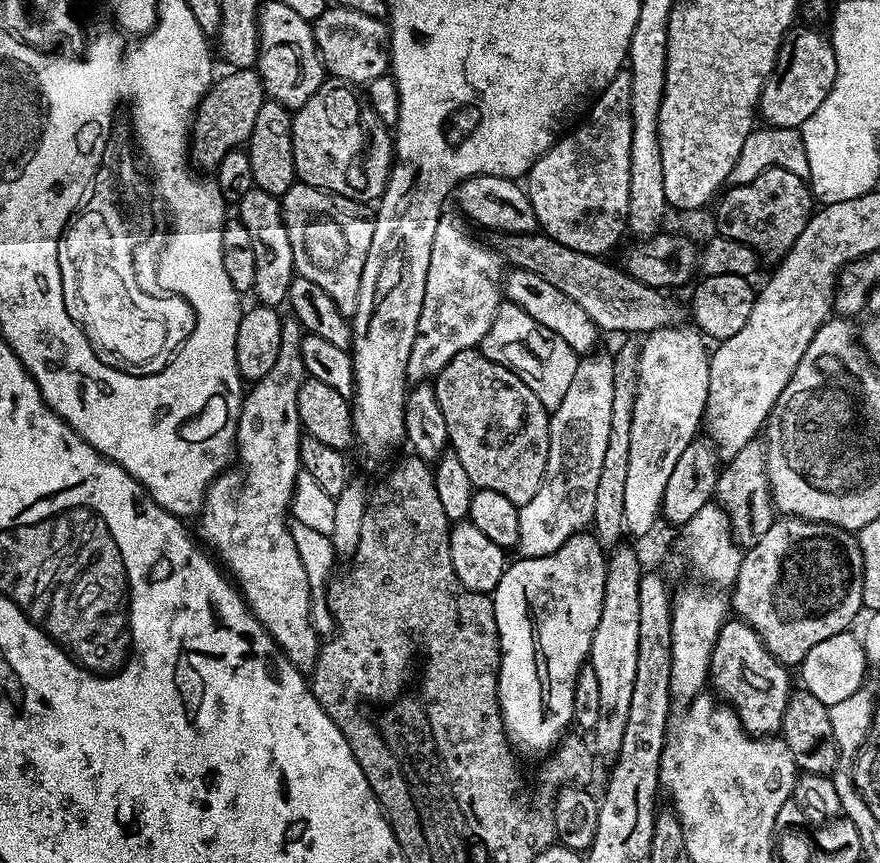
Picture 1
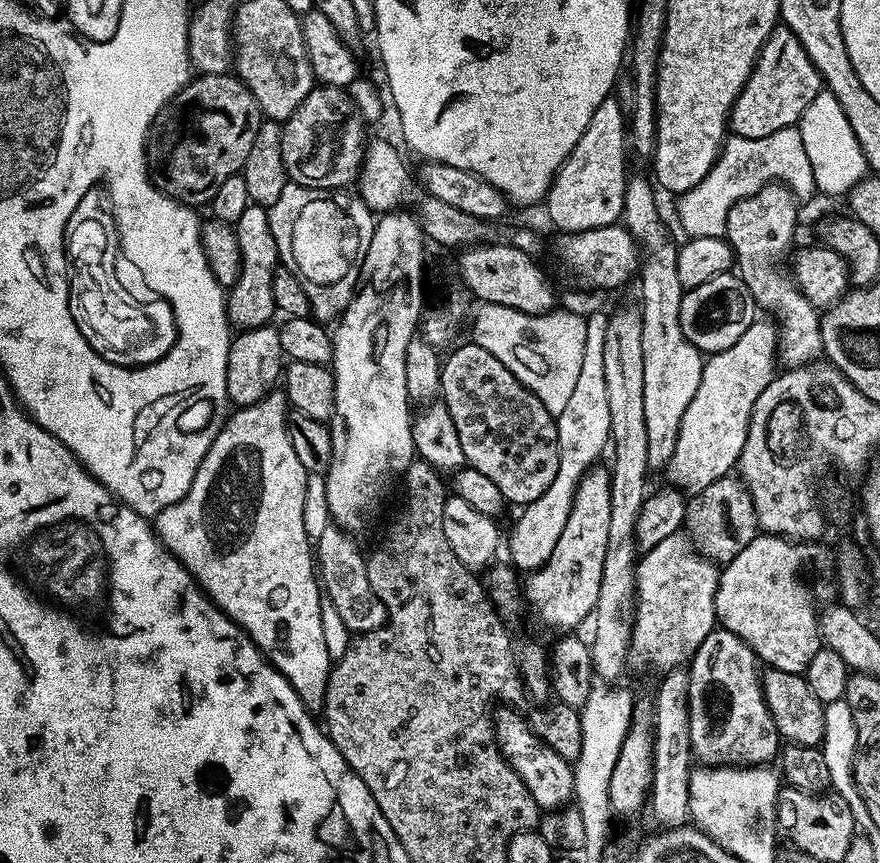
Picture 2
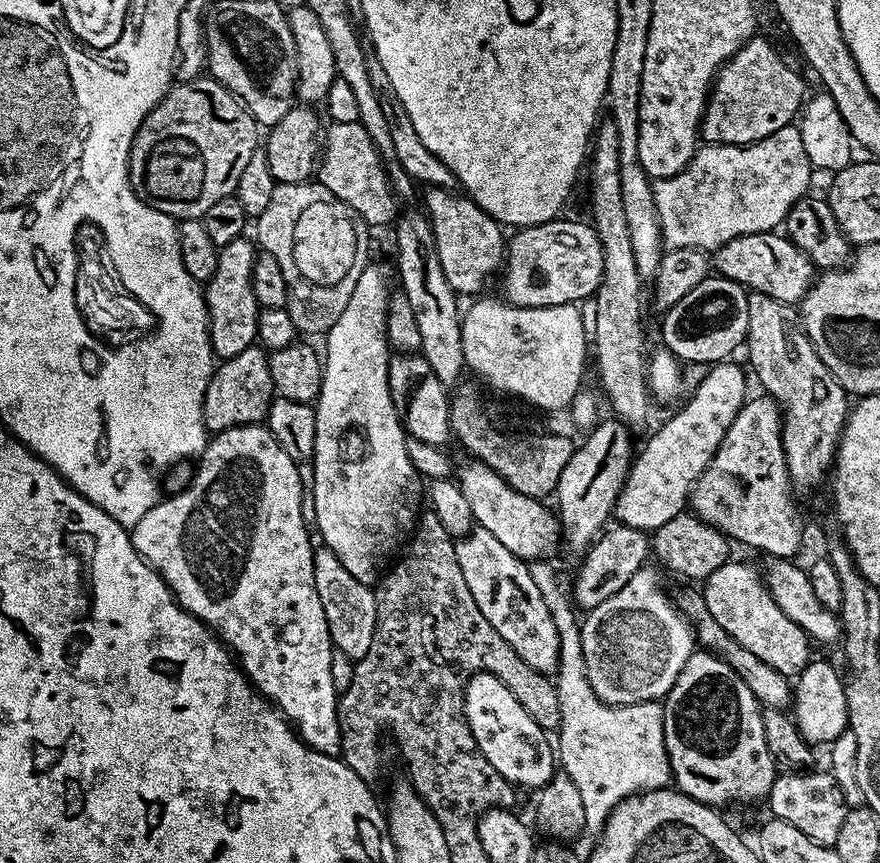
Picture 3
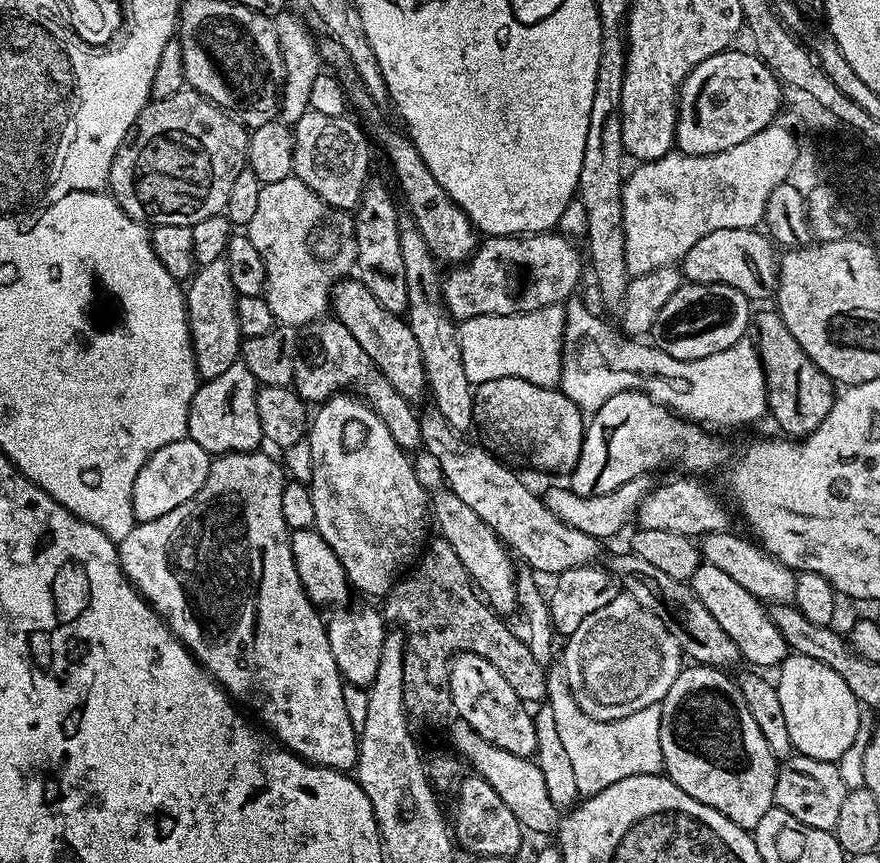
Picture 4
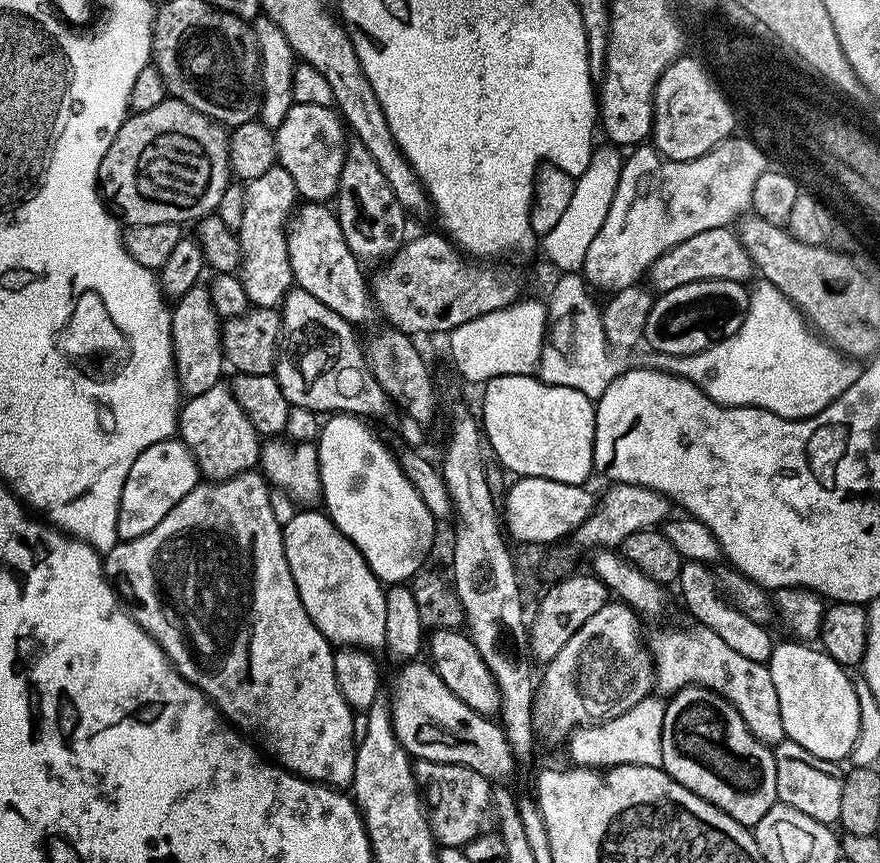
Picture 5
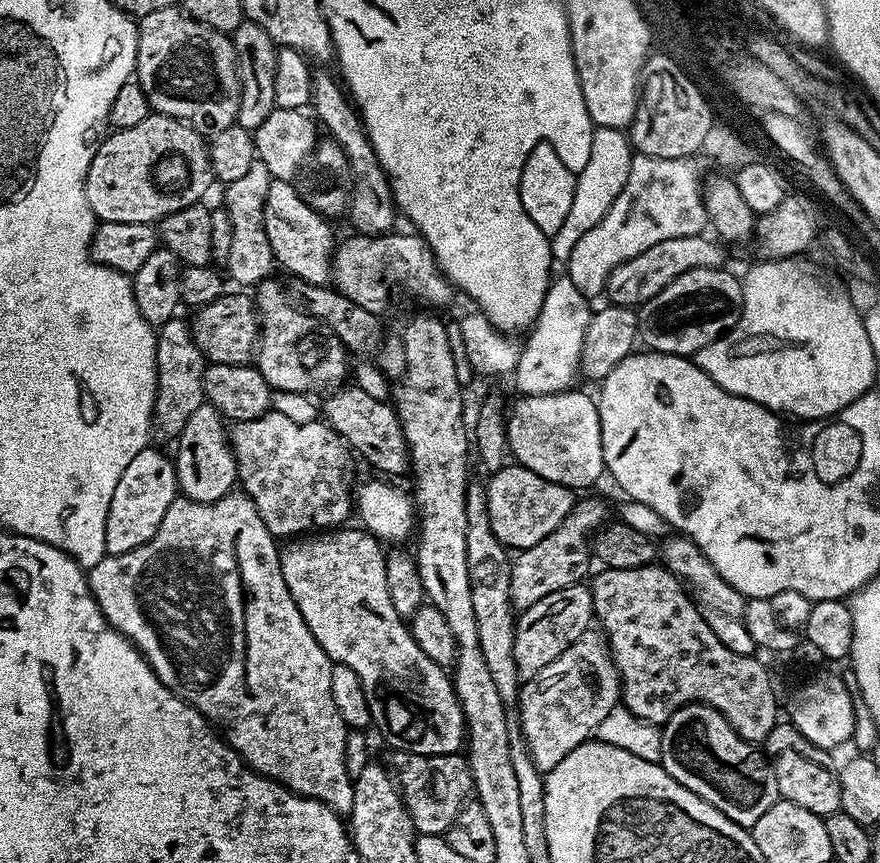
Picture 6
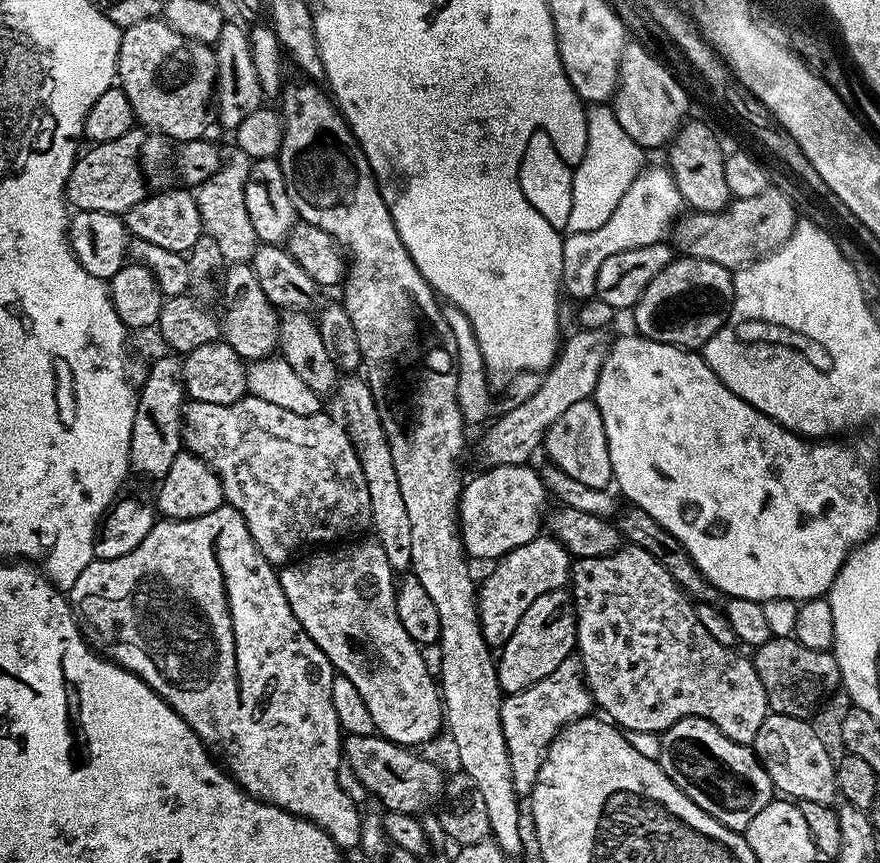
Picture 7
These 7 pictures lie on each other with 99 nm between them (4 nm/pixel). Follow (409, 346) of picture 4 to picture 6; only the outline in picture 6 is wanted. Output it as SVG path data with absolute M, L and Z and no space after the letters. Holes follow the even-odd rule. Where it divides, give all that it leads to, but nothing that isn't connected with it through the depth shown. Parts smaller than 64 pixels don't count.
M273 179L264 203L264 225L270 238L272 259L280 264L290 276L308 284L327 285L332 275L334 239L332 228L321 212L315 212L302 199L297 185L291 180Z

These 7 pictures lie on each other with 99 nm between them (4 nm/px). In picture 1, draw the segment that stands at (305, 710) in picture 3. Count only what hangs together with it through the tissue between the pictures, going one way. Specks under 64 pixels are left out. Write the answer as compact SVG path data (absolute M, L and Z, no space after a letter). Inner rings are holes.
M295 318L285 319L282 323L282 346L278 350L278 359L275 360L274 367L270 369L270 374L266 374L251 385L250 391L240 405L234 449L238 459L225 468L204 493L204 507L198 513L198 521L200 520L198 536L240 589L248 609L258 618L260 625L272 635L276 645L283 650L284 657L301 672L308 674L316 664L322 640L316 634L311 622L310 586L307 584L302 558L299 557L298 548L289 532L288 521L293 493L296 491L296 480L302 471L300 467L302 429L298 418L298 390L304 385L306 373L300 353L301 339L302 329L299 322Z

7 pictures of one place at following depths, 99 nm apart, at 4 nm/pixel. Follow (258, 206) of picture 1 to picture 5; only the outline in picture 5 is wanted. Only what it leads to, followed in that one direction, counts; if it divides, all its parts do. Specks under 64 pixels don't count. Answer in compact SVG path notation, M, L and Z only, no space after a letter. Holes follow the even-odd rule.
M197 286L186 290L171 305L172 310L172 353L174 354L174 366L176 367L176 377L180 383L181 393L185 397L203 394L205 390L210 390L210 386L221 383L223 372L226 372L226 361L224 358L224 342L222 339L222 320L217 316L212 299L207 287Z

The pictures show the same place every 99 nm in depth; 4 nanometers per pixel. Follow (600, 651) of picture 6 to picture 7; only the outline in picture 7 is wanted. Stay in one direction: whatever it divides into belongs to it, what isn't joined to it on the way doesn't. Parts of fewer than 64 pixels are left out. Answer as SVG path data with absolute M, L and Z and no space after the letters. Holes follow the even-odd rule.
M576 658L564 660L562 666L558 666L552 676L542 678L542 682L534 682L534 686L526 690L503 697L500 721L502 734L506 738L506 750L510 754L510 770L517 796L531 797L538 770L552 741L560 735L563 728L589 715L593 708L592 694L584 682L584 673L580 671L580 662Z

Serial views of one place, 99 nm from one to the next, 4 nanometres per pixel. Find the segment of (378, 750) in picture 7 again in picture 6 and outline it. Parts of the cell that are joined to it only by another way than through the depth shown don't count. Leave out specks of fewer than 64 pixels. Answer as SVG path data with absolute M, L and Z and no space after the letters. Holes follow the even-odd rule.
M399 750L391 754L390 771L417 833L421 836L444 836L474 792L467 755L451 752L445 756L427 756Z

